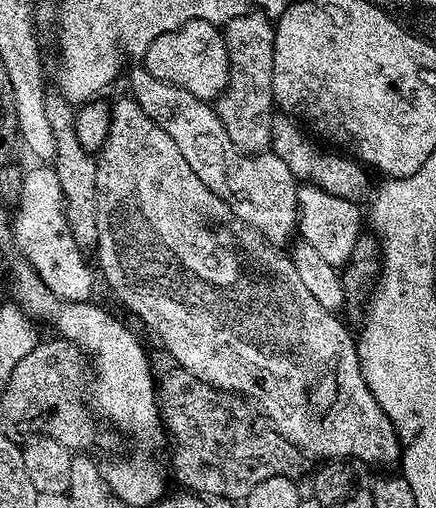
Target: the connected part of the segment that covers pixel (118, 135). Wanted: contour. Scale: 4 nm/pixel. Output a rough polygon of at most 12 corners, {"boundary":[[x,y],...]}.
{"boundary":[[130,96],[107,286],[304,455],[391,468],[356,335]]}

